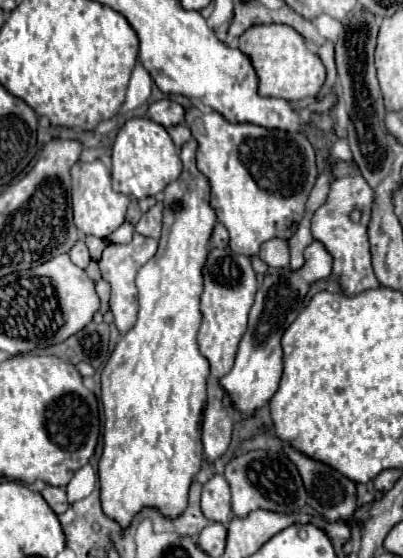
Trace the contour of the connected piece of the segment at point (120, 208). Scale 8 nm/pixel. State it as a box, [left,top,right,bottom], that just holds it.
[71,159,129,239]

